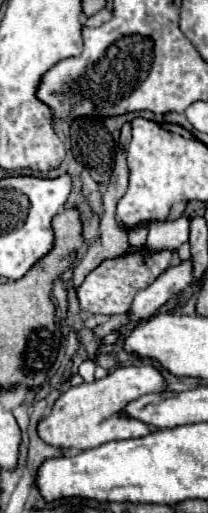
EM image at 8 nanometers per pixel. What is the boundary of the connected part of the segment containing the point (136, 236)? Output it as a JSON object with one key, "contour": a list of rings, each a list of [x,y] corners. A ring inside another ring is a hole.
{"contour":[[[142,226],[142,228],[134,228],[134,230],[128,230],[128,240],[130,240],[130,244],[142,248],[144,242],[146,242],[146,232],[148,232],[146,226]]]}

